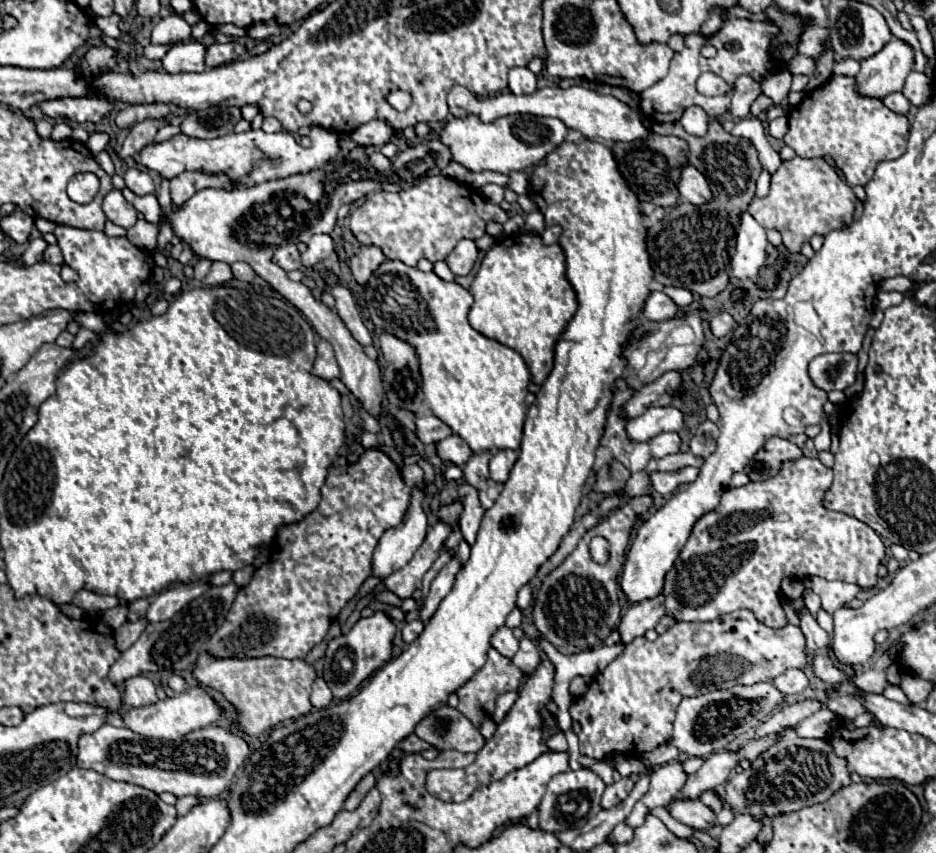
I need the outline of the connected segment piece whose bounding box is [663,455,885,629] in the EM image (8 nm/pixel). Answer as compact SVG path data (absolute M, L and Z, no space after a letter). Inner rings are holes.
M799 457L785 461L775 477L753 481L743 487L727 489L721 503L695 521L693 531L679 553L673 569L665 577L665 615L677 621L713 621L725 615L725 609L749 609L755 619L771 629L787 625L781 599L781 581L785 577L805 579L809 575L855 583L861 589L877 585L877 567L885 557L881 537L863 521L829 511L821 505L821 495L833 481L833 471L819 459Z

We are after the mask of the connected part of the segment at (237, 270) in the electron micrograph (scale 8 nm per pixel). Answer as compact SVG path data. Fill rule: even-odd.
M233 263L233 265L231 265L231 271L233 271L233 275L235 275L237 281L247 281L247 283L251 283L251 281L257 277L257 273L251 269L249 263Z

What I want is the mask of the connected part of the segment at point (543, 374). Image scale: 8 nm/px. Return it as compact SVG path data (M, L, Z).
M515 233L497 241L481 261L471 285L475 299L469 323L481 335L515 349L527 363L533 381L543 383L553 369L555 343L577 311L577 297L565 277L565 255L561 247L543 245L535 233Z

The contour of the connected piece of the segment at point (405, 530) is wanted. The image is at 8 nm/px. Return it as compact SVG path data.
M425 483L421 487L413 487L405 519L397 527L385 531L379 539L373 555L373 575L381 579L389 577L393 571L399 571L405 563L409 563L421 547L427 533L427 516L422 507L425 495Z

